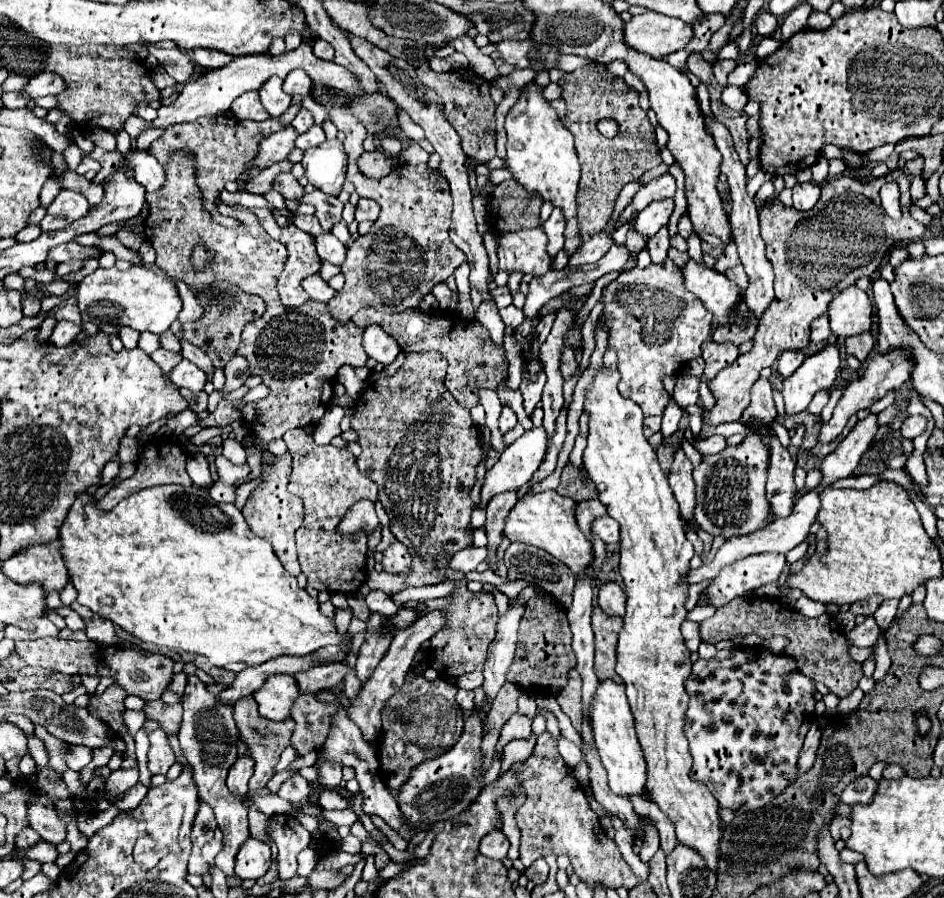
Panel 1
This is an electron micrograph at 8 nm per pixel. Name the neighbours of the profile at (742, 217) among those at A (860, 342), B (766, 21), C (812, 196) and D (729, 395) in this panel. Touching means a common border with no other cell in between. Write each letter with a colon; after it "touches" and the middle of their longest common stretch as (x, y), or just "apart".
A: apart
B: apart
C: apart
D: touches (768, 261)

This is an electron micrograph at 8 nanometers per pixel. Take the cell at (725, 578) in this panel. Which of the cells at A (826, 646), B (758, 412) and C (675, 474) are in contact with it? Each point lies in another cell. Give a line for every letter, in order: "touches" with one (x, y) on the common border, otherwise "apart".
A: touches (729, 601)
B: apart
C: apart

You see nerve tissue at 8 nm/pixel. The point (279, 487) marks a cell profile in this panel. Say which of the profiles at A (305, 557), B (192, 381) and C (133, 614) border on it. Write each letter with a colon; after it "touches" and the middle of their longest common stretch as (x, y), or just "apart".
A: touches (303, 511)
B: apart
C: touches (268, 541)

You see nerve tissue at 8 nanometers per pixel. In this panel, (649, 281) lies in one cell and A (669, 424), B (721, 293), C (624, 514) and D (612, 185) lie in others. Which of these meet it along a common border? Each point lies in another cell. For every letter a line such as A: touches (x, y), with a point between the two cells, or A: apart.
A: touches (666, 406)
B: touches (696, 297)
C: touches (626, 396)
D: apart

